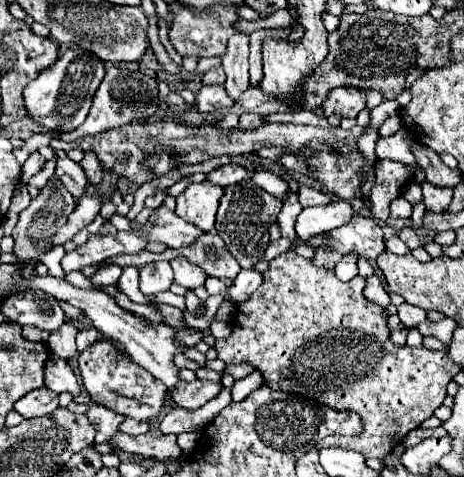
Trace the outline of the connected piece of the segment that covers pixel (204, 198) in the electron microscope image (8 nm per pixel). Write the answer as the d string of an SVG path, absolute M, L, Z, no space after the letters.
M200 182L190 184L178 198L176 198L176 214L184 218L186 222L198 226L200 230L212 232L216 222L216 210L218 200L222 196L222 188L216 188L214 184Z

